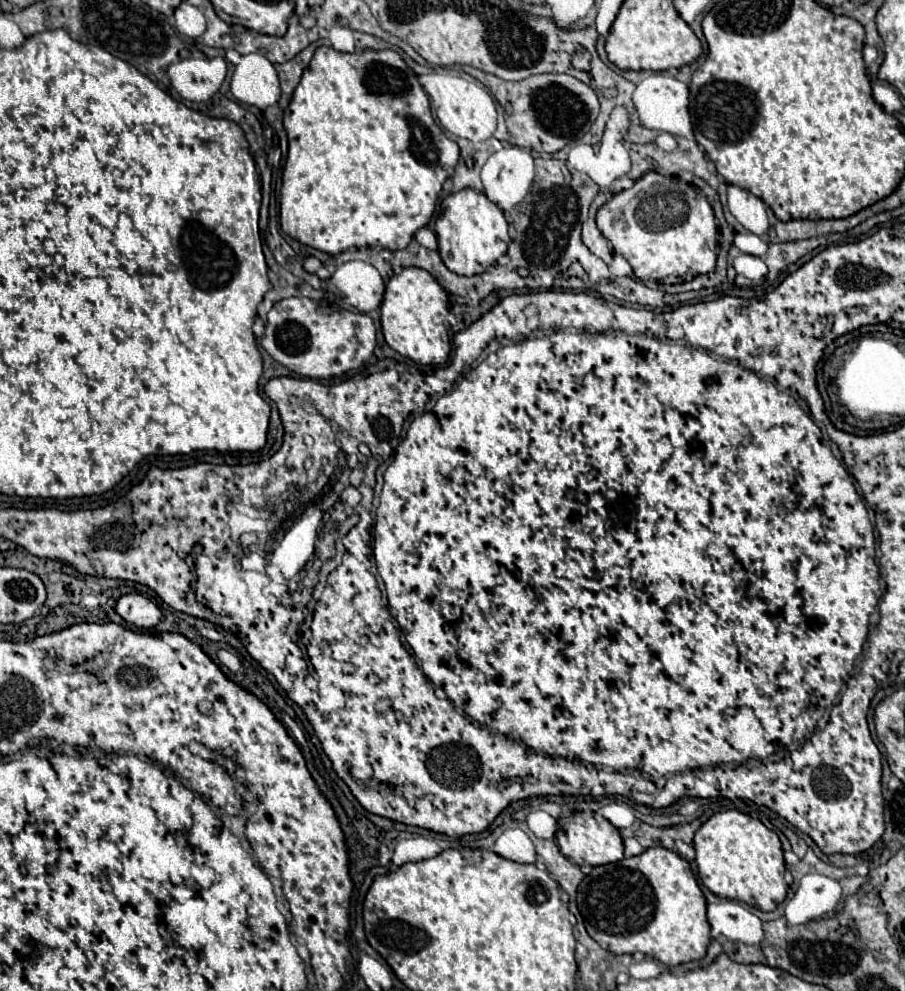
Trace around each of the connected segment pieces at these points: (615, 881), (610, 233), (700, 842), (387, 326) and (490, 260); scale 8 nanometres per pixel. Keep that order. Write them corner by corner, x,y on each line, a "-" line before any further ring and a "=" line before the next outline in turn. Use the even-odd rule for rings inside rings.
662,846
648,848
646,852
624,858
616,864
596,866
582,880
578,888
578,910
584,918
588,934
606,950
614,954
642,952
660,960
666,966
676,966
706,956
706,948
712,940
710,924
706,918
706,898
690,870
690,864
676,852
=
648,172
640,180
634,182
632,188
622,190
612,196
610,202
606,202
598,214
596,214
596,224
604,238
608,238
618,254
622,254
634,268
634,276
640,280
662,280
666,276
680,276
684,278
686,274
698,276
698,274
708,274
716,268
716,218
714,210
708,204
706,196
698,192
696,186
686,184
686,182
674,182
668,180
666,176
658,172
=
740,810
718,812
694,834
694,850
698,854
696,864
700,880
716,896
740,900
762,912
776,910
776,906
784,902
788,884
784,882
786,864
782,844
778,834
760,820
=
404,268
386,284
380,305
380,322
386,344
418,364
444,364
450,354
448,312
448,294
436,278
422,268
=
466,188
456,194
448,194
442,200
442,208
442,220
436,220
434,230
438,236
438,252
452,272
476,276
492,266
502,254
506,254
510,244
508,222
504,212
500,212
500,208
496,208
496,204
492,204
482,192

